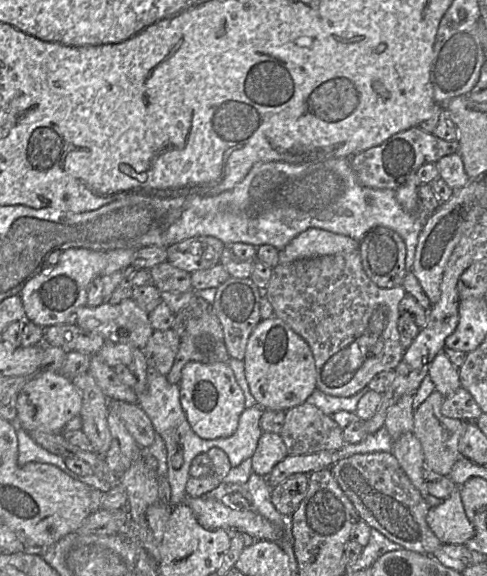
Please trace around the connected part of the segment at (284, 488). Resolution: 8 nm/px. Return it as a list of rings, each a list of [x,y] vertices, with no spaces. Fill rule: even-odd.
[[[297,473],[272,488],[271,501],[279,513],[290,516],[297,509],[308,490],[308,475]]]

